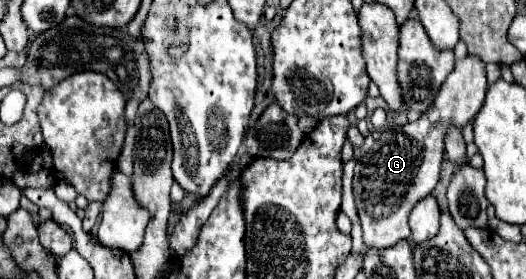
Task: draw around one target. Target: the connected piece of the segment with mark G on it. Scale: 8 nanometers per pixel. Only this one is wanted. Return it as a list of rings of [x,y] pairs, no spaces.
[[[466,56],[456,62],[456,68],[444,80],[434,104],[420,120],[388,128],[380,134],[374,146],[356,162],[354,168],[354,200],[362,224],[364,244],[374,250],[390,248],[410,236],[408,214],[418,200],[428,196],[440,176],[444,154],[444,134],[448,126],[466,126],[482,108],[486,96],[486,66],[480,56]]]

